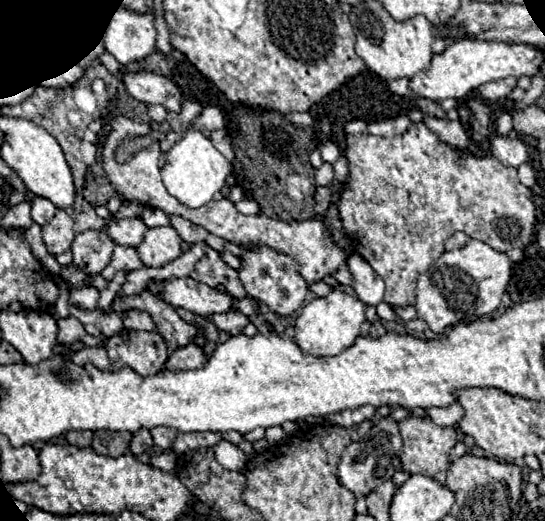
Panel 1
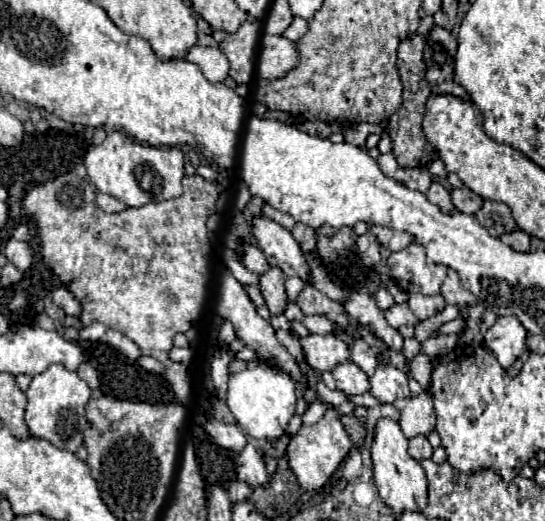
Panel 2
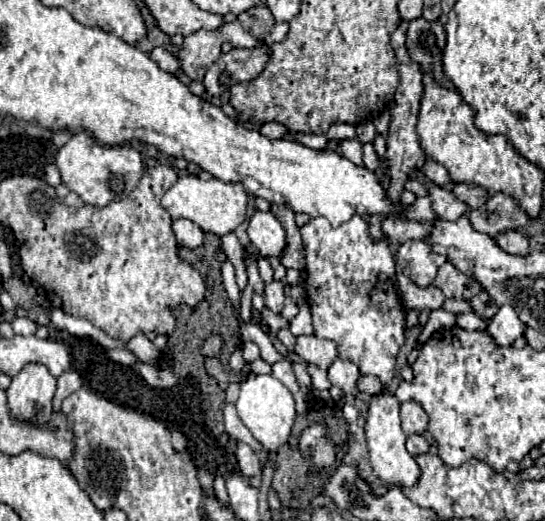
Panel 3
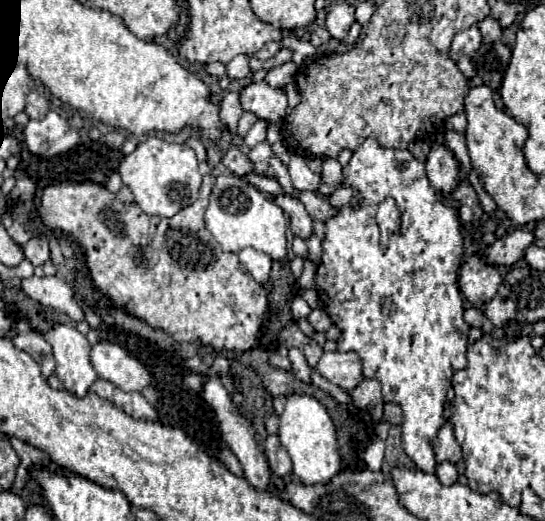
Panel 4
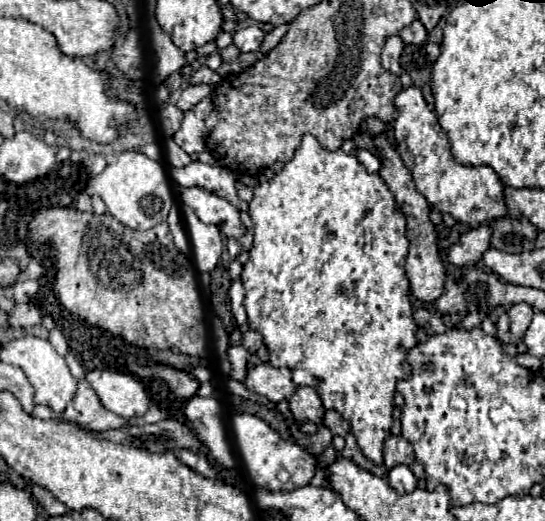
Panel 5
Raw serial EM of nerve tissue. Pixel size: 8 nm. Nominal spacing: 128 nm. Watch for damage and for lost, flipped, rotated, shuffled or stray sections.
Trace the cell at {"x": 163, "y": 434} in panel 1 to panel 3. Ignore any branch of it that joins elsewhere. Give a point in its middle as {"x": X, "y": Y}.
{"x": 446, "y": 205}

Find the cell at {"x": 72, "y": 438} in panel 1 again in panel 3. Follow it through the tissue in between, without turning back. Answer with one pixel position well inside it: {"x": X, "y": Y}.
{"x": 512, "y": 242}

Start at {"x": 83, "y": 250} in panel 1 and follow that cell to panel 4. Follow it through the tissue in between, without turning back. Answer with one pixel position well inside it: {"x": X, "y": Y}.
{"x": 394, "y": 414}

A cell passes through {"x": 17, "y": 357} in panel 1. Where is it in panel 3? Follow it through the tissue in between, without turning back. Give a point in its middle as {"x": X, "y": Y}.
{"x": 536, "y": 340}

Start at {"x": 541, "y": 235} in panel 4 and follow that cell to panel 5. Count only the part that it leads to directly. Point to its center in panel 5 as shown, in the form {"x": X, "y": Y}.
{"x": 511, "y": 236}

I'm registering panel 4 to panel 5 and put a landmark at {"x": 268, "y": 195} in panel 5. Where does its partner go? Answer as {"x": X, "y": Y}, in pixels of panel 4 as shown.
{"x": 327, "y": 182}

